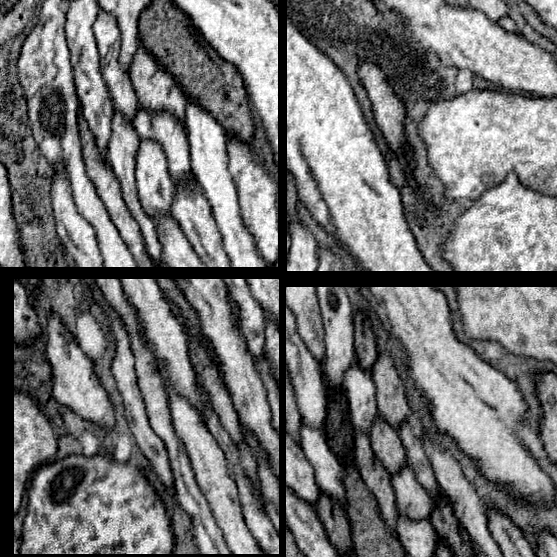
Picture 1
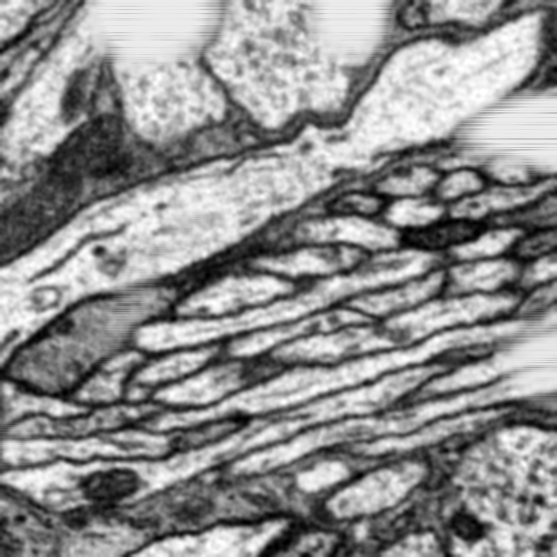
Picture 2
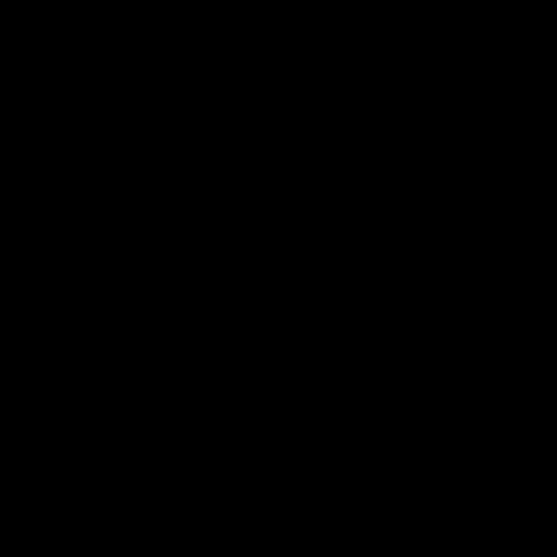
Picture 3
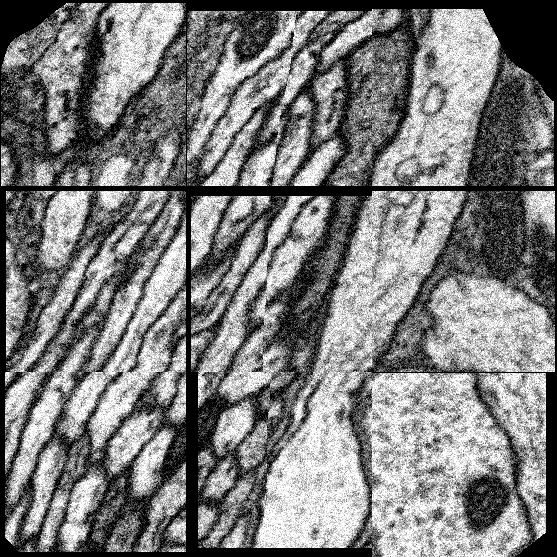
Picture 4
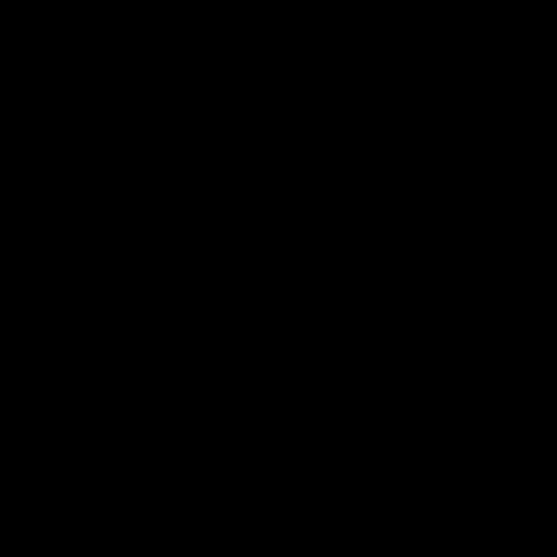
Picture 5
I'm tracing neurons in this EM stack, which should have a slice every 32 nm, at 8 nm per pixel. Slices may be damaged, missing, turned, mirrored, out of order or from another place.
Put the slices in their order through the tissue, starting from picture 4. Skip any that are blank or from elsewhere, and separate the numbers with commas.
4, 2, 1

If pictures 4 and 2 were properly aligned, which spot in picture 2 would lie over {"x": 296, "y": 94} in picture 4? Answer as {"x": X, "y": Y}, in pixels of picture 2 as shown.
{"x": 138, "y": 402}

